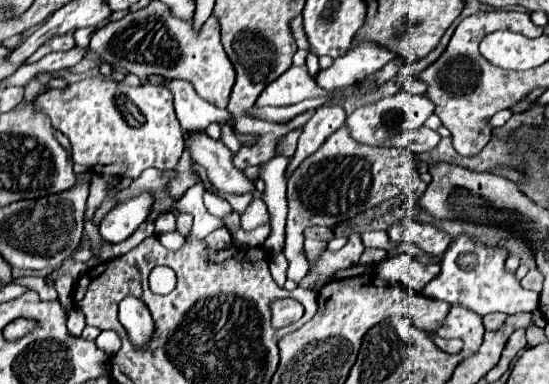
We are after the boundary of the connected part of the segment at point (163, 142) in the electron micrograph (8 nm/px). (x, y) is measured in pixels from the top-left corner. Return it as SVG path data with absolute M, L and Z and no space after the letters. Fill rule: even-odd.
M83 79L79 83L71 83L67 89L51 89L37 99L37 107L45 111L55 125L69 141L73 151L73 161L89 167L91 173L97 175L113 175L125 177L129 181L139 179L139 175L155 167L159 171L169 171L179 161L179 153L183 151L183 135L179 129L179 121L173 113L173 93L167 87L159 85L125 85L113 79Z

